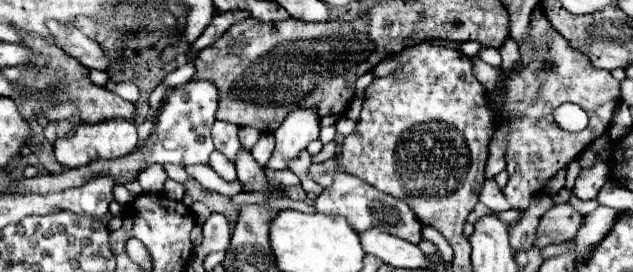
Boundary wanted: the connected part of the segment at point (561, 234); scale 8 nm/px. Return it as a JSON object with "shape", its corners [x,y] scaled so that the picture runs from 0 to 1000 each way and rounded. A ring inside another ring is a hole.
{"shape":[[[899,746],[877,754],[855,798],[848,835],[848,879],[842,901],[858,915],[864,901],[883,901],[902,886],[918,820],[921,798],[908,783],[908,768]]]}

